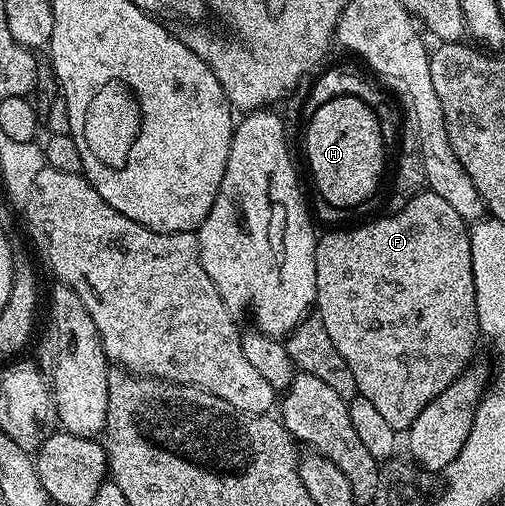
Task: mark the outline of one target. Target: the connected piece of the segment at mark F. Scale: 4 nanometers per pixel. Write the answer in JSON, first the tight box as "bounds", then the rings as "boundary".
{"bounds":[315,189,480,433],"boundary":[[[425,189],[414,196],[401,212],[384,213],[381,219],[373,223],[364,223],[361,227],[348,227],[345,231],[328,231],[316,240],[316,302],[315,314],[322,317],[322,325],[326,325],[326,333],[330,333],[330,341],[334,341],[334,349],[342,353],[346,365],[350,365],[350,373],[354,373],[356,390],[359,398],[370,401],[378,409],[379,415],[397,433],[407,432],[414,425],[418,413],[452,384],[463,371],[469,370],[472,354],[476,351],[476,339],[480,335],[478,313],[476,312],[476,294],[474,293],[474,269],[470,261],[470,227],[446,200],[438,197],[438,193]]]}

